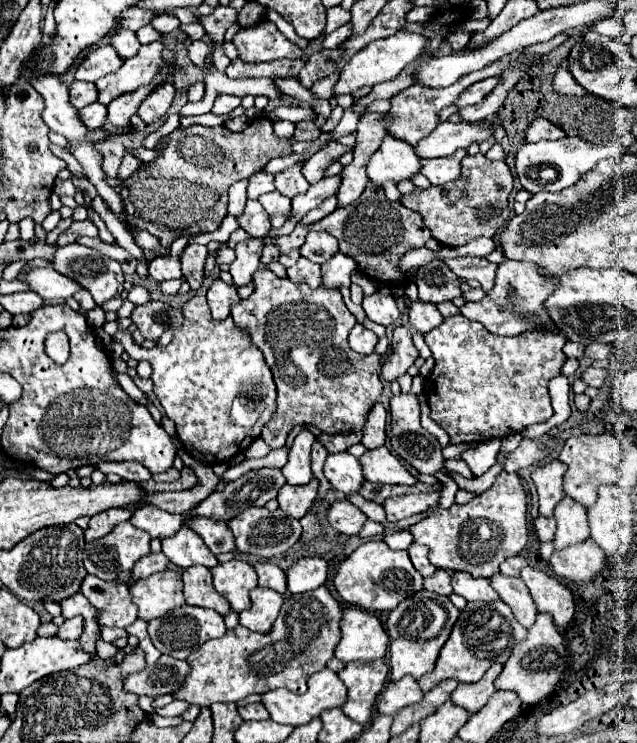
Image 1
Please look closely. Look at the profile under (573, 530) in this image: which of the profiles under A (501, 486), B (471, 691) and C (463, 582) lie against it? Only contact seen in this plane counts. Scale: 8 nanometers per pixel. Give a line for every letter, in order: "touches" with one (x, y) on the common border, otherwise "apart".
A: apart
B: apart
C: apart

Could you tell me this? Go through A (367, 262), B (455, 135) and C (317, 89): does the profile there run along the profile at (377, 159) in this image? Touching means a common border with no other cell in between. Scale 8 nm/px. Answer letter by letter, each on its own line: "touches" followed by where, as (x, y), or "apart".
A: touches (375, 183)
B: touches (415, 153)
C: apart

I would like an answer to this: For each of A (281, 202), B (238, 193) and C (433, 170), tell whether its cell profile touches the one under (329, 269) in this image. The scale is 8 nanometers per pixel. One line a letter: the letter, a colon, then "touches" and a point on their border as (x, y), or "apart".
A: apart
B: apart
C: apart

